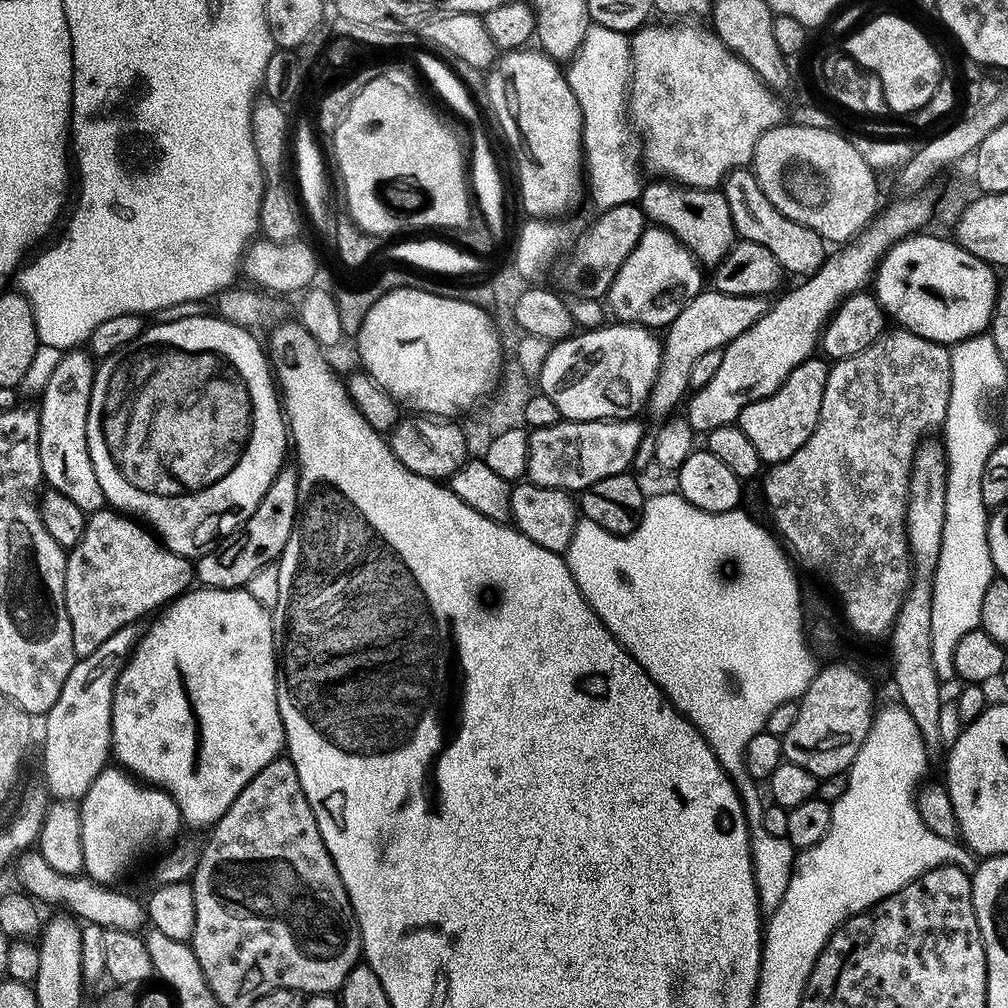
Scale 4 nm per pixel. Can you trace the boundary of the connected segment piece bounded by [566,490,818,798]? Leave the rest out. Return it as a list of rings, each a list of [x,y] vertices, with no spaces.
[[[676,490],[660,492],[657,496],[649,495],[644,501],[642,515],[636,527],[625,535],[615,536],[613,532],[607,532],[592,520],[581,519],[579,523],[580,525],[573,530],[572,537],[569,540],[567,537],[566,559],[574,582],[578,582],[582,594],[588,600],[588,605],[596,611],[598,618],[602,618],[604,625],[616,635],[616,641],[642,666],[642,670],[650,674],[652,681],[662,689],[676,711],[683,714],[706,738],[706,742],[714,750],[718,762],[735,784],[741,797],[749,798],[748,796],[754,795],[758,788],[757,781],[752,779],[752,775],[744,767],[744,755],[746,746],[750,746],[750,738],[754,738],[754,734],[765,731],[769,725],[768,719],[775,714],[776,708],[782,707],[787,700],[799,701],[804,691],[808,689],[808,683],[816,677],[818,671],[818,664],[812,661],[806,646],[808,644],[803,630],[803,615],[798,614],[798,608],[794,604],[796,597],[794,582],[798,578],[798,572],[789,553],[782,547],[781,541],[774,538],[771,531],[768,533],[758,521],[751,520],[744,510],[734,512],[698,510],[698,506],[686,502],[686,498]]]

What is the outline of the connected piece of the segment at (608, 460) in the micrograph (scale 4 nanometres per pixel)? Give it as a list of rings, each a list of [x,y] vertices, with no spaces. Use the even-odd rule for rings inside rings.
[[[639,419],[565,420],[528,432],[527,479],[538,488],[557,488],[561,494],[583,493],[594,482],[610,478],[610,474],[629,471],[632,459],[645,434]]]

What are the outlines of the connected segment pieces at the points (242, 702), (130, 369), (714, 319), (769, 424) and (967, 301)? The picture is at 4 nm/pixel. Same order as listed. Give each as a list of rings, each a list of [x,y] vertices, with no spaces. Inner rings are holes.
[[[196,586],[177,596],[156,618],[157,620],[141,635],[139,644],[129,656],[128,663],[124,665],[116,683],[114,702],[112,703],[111,755],[119,767],[131,772],[133,776],[169,792],[180,808],[180,815],[185,825],[193,824],[196,828],[205,827],[204,829],[207,829],[220,820],[222,814],[226,814],[226,810],[232,805],[234,798],[238,798],[238,794],[242,794],[242,790],[249,787],[261,775],[259,772],[279,752],[281,755],[282,749],[285,747],[284,723],[277,708],[278,645],[274,616],[269,609],[260,603],[258,598],[251,596],[247,587],[220,589]]]
[[[216,314],[184,318],[182,321],[165,324],[153,323],[145,327],[139,338],[133,340],[131,344],[119,348],[113,356],[103,357],[96,369],[88,407],[86,442],[94,474],[98,474],[98,486],[102,486],[105,501],[113,509],[139,518],[159,537],[164,547],[178,553],[179,556],[199,558],[213,551],[226,536],[244,525],[258,509],[276,475],[285,467],[284,455],[287,452],[289,455],[290,452],[290,433],[282,411],[282,400],[274,383],[274,372],[261,341],[259,344],[252,336],[255,335],[249,329],[221,320]]]
[[[713,288],[702,290],[696,295],[666,330],[662,342],[660,370],[649,392],[647,412],[658,418],[657,420],[669,417],[676,404],[685,399],[689,391],[690,373],[702,355],[709,350],[723,348],[744,333],[769,307],[765,297],[728,295]]]
[[[813,358],[802,362],[792,373],[770,394],[761,400],[755,400],[740,412],[740,429],[754,442],[754,450],[758,450],[761,461],[771,466],[789,460],[814,434],[818,426],[818,418],[822,410],[822,394],[826,390],[826,378],[829,365],[823,359]]]
[[[917,234],[900,240],[880,259],[874,277],[874,295],[880,307],[891,319],[893,316],[900,323],[897,325],[903,331],[913,332],[945,346],[962,342],[968,336],[987,333],[992,323],[992,312],[996,308],[998,291],[998,276],[995,276],[997,273],[993,265],[970,254],[955,239],[943,240],[940,236],[924,235]]]

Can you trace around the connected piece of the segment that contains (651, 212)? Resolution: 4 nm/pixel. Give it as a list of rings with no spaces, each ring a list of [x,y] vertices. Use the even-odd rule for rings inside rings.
[[[652,178],[649,181],[649,184],[647,181],[641,187],[638,201],[644,211],[645,221],[674,233],[701,265],[716,266],[720,263],[738,240],[730,218],[730,206],[726,206],[723,191],[686,188],[674,180],[663,178]]]

